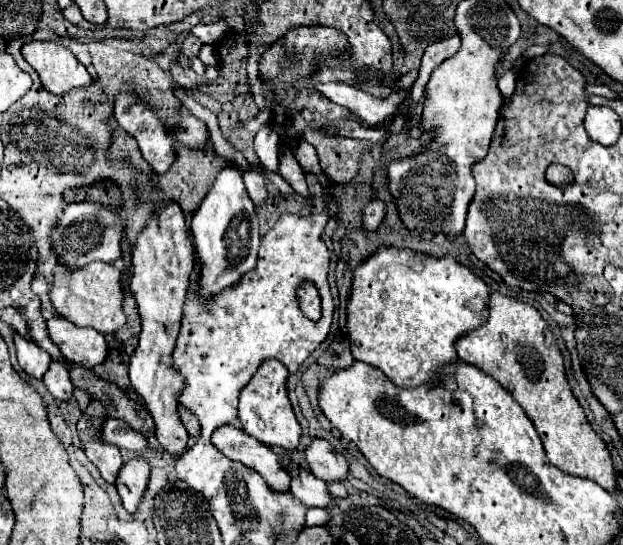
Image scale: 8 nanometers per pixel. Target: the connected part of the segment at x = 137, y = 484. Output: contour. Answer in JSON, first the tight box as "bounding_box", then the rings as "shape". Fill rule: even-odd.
{"bounding_box":[116,458,150,514],"shape":[[[132,458],[122,466],[116,478],[116,490],[122,498],[124,508],[130,514],[136,514],[138,504],[148,488],[148,480],[150,480],[150,466],[144,458]]]}

